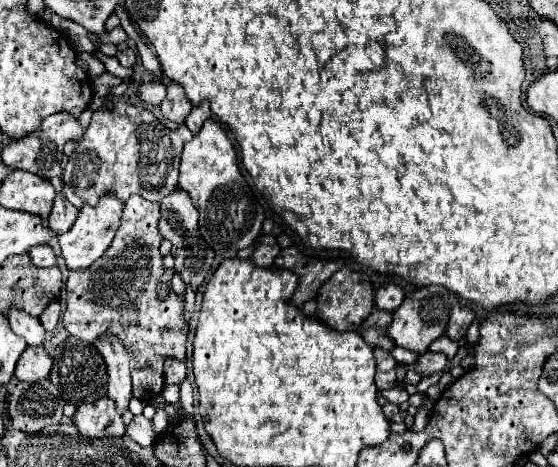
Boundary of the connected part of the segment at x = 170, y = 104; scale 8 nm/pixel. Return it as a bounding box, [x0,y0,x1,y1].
[159,81,193,123]

